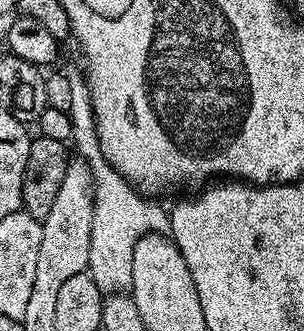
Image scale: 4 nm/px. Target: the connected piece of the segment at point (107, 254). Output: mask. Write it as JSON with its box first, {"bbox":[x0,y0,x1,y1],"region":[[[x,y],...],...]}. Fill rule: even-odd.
{"bbox":[67,68,170,291],"region":[[[79,68],[67,70],[70,79],[70,111],[67,113],[72,124],[71,148],[76,148],[75,156],[79,160],[87,161],[88,168],[92,171],[92,202],[94,203],[94,223],[90,223],[90,259],[87,272],[91,273],[94,283],[98,283],[101,291],[116,291],[119,285],[124,287],[132,284],[132,256],[136,242],[146,233],[161,232],[169,224],[170,213],[167,208],[155,205],[155,200],[149,199],[139,189],[135,189],[131,183],[114,168],[102,155],[102,143],[98,139],[98,127],[94,119],[94,107],[88,94],[88,82],[82,76]]]}

